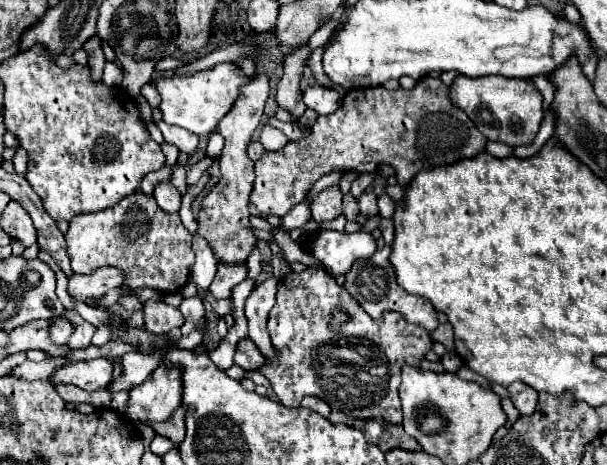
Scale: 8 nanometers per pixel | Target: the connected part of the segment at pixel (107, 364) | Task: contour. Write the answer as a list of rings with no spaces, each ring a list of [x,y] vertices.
[[[106,358],[90,360],[90,362],[76,362],[70,366],[62,366],[52,374],[52,382],[64,382],[64,384],[76,384],[82,390],[94,392],[100,388],[106,388],[112,382],[112,362]]]

